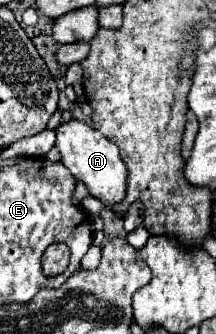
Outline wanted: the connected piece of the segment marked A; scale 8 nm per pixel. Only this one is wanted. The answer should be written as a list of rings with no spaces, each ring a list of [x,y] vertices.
[[[69,120],[67,124],[61,124],[57,128],[57,150],[61,152],[63,166],[87,186],[89,194],[97,200],[101,200],[109,210],[115,204],[121,204],[125,200],[127,192],[127,166],[119,156],[119,150],[113,142],[109,142],[105,136],[99,134],[99,130],[87,126],[81,120]]]

